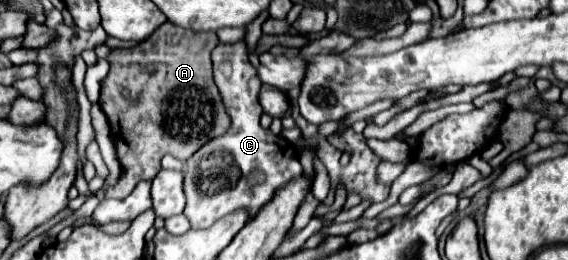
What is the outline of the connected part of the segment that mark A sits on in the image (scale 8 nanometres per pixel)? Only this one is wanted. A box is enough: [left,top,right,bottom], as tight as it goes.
[100,22,230,198]

